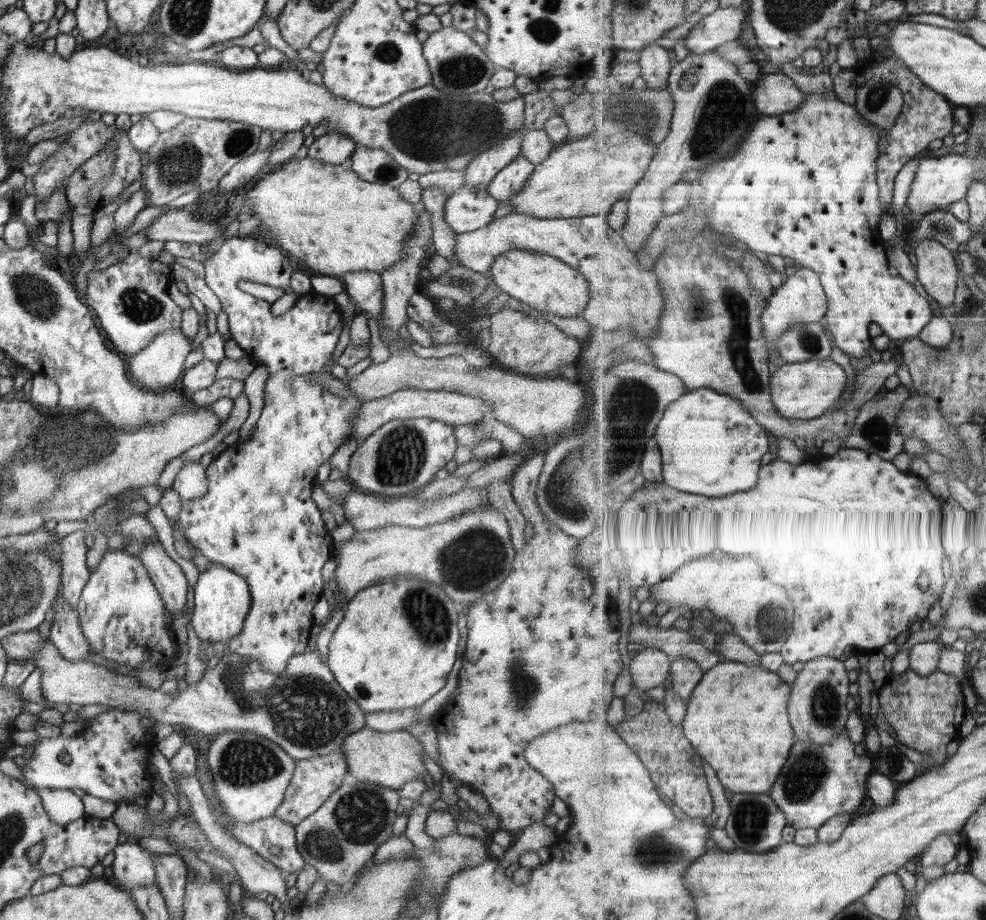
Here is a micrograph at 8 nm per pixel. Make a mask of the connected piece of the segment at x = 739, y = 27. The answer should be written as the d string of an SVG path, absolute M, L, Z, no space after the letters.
M720 6L692 28L688 35L690 48L704 54L738 40L744 32L746 14L746 7Z

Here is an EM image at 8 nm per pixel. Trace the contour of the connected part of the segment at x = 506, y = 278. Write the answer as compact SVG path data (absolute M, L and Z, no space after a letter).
M509 250L499 254L491 266L492 278L512 298L542 313L569 318L580 316L589 302L589 285L585 276L565 262L550 255L529 250Z

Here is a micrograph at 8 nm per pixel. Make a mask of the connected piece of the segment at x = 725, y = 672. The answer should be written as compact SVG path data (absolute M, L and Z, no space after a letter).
M742 661L720 663L705 674L683 725L690 740L718 768L728 788L770 793L778 782L798 744L798 729L790 718L794 687L780 672Z

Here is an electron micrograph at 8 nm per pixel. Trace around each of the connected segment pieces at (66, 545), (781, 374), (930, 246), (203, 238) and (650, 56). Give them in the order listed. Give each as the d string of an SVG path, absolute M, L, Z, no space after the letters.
M70 533L61 538L61 589L58 597L67 598L71 607L76 608L78 601L89 579L90 570L86 565L86 552L89 550L84 543L82 533Z
M830 359L783 363L775 369L771 382L773 399L778 410L788 418L813 419L830 412L848 386L848 372L842 364Z
M924 239L916 248L919 278L942 308L956 302L956 288L962 279L954 252L940 240Z
M183 207L169 208L166 218L160 215L148 226L141 230L148 241L161 240L170 242L188 242L190 244L204 245L208 241L217 239L227 231L226 227L218 223L208 223L196 220L189 211Z
M659 42L646 45L636 54L643 64L643 78L648 82L648 87L653 89L670 88L670 78L674 70L674 62L670 56L670 49Z

